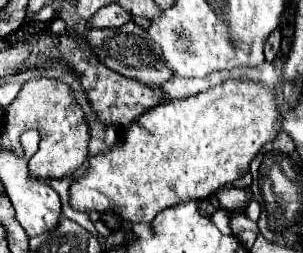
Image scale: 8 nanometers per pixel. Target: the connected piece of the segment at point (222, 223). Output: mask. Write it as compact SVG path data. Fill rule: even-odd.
M219 208L212 215L212 223L218 227L219 231L222 231L224 235L232 235L231 228L229 226L228 211L224 208Z

